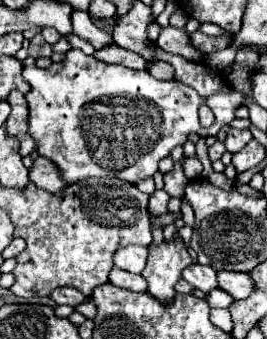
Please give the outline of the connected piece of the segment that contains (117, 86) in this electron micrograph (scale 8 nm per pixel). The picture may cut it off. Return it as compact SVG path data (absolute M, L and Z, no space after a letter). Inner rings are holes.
M79 49L67 51L65 61L53 63L47 69L23 67L23 77L31 85L31 91L25 95L29 105L29 135L37 143L37 153L57 165L61 179L67 185L89 177L117 177L133 185L149 179L159 171L157 163L169 157L173 147L185 145L191 133L199 133L201 137L217 135L223 125L235 119L235 111L245 105L247 99L241 91L233 89L229 81L223 81L221 91L209 97L201 97L193 87L177 79L157 81L147 71L133 71L123 65L109 65L95 57L87 57ZM201 105L207 105L213 113L217 113L217 123L209 129L203 129L199 125L197 111Z

